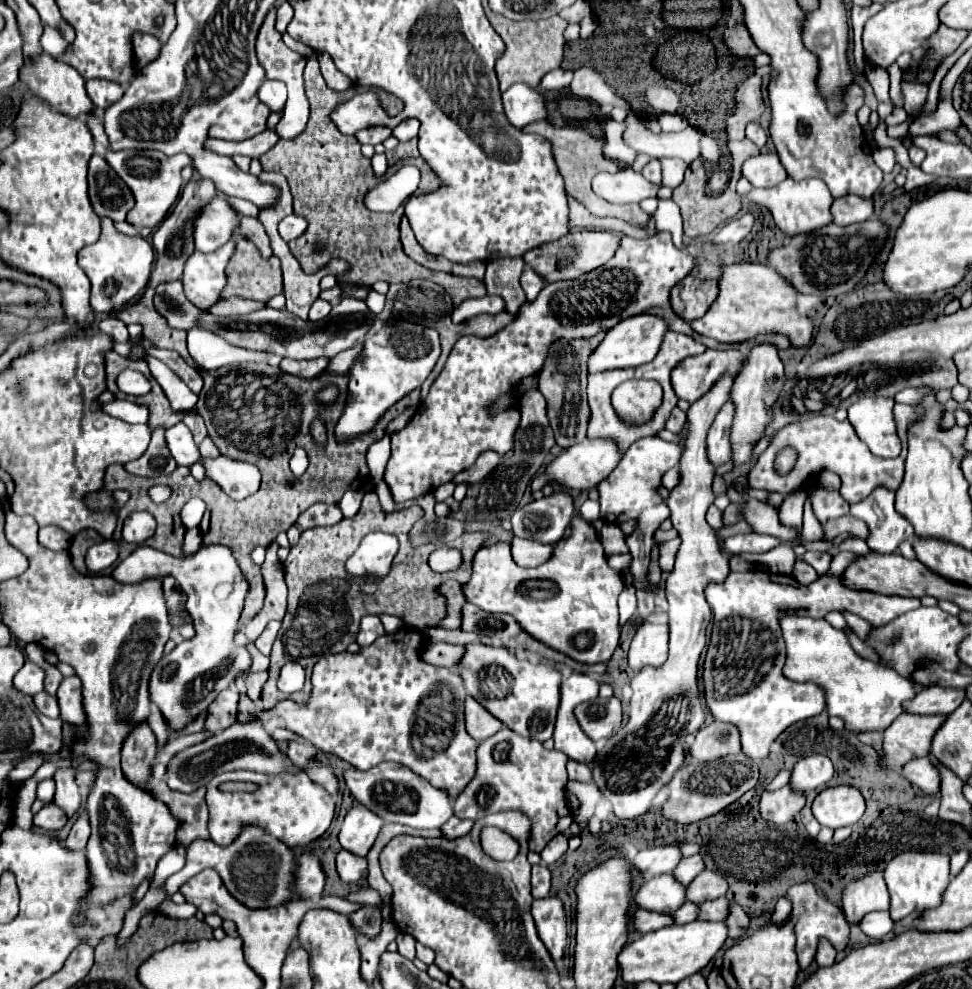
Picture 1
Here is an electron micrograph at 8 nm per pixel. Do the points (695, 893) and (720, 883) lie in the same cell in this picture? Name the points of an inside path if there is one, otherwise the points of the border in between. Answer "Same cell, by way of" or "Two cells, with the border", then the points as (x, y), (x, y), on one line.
Same cell, by way of (707, 888)

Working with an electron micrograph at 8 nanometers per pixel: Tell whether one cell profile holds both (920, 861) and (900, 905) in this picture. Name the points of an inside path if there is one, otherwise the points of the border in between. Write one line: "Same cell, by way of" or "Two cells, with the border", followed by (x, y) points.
Same cell, by way of (912, 882), (904, 910)

